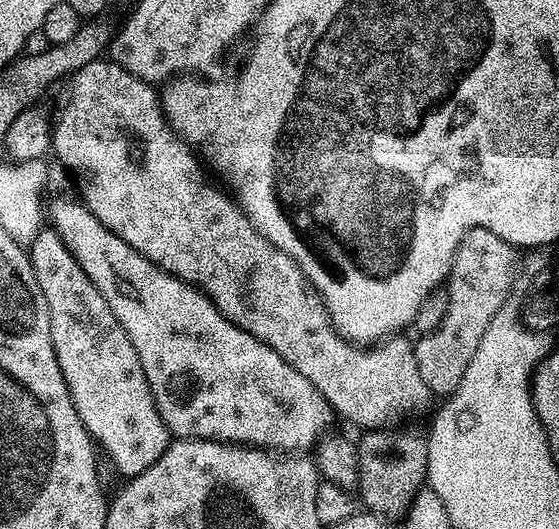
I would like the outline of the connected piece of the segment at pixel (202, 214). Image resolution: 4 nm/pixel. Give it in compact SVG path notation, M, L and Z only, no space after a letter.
M99 60L75 72L69 79L68 85L70 85L70 98L63 100L62 111L59 112L58 118L56 114L52 122L52 154L53 157L58 157L78 177L78 186L82 189L82 195L80 195L82 205L92 212L92 216L96 216L96 220L100 220L100 224L104 224L104 228L116 232L116 236L120 236L120 240L124 240L124 244L136 248L136 252L140 252L145 258L152 260L152 264L156 264L164 272L184 280L190 286L197 286L207 298L214 301L215 308L225 318L232 320L232 324L236 324L244 332L256 336L256 340L268 344L268 348L272 348L272 352L280 352L282 359L288 364L292 364L292 368L296 368L296 372L300 372L300 376L307 378L316 387L316 392L320 392L320 396L324 396L324 400L328 400L328 404L334 409L334 413L339 419L347 418L352 425L362 426L363 431L394 428L405 423L402 421L413 410L422 410L432 401L428 384L424 384L423 378L420 377L420 368L416 365L414 342L411 339L402 338L406 336L391 336L377 344L365 346L348 342L334 331L333 326L330 325L326 306L321 298L314 293L310 283L302 274L302 269L284 251L273 246L264 236L260 236L258 229L248 220L248 216L221 185L218 185L219 187L213 186L206 179L207 171L204 166L204 171L202 171L202 166L198 163L197 158L199 155L171 128L170 122L162 113L162 99L159 91L151 83L137 78L135 74L128 72L113 60Z

